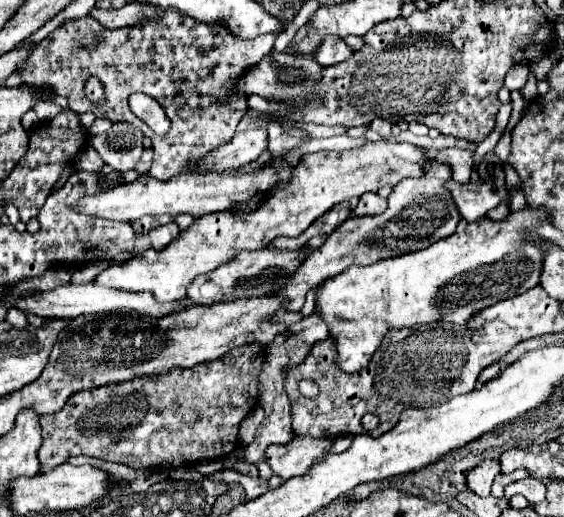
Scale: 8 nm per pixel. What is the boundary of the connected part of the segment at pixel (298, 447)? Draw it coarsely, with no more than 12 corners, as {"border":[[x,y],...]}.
{"border":[[293,438],[271,444],[267,462],[275,476],[305,474],[335,438]]}

